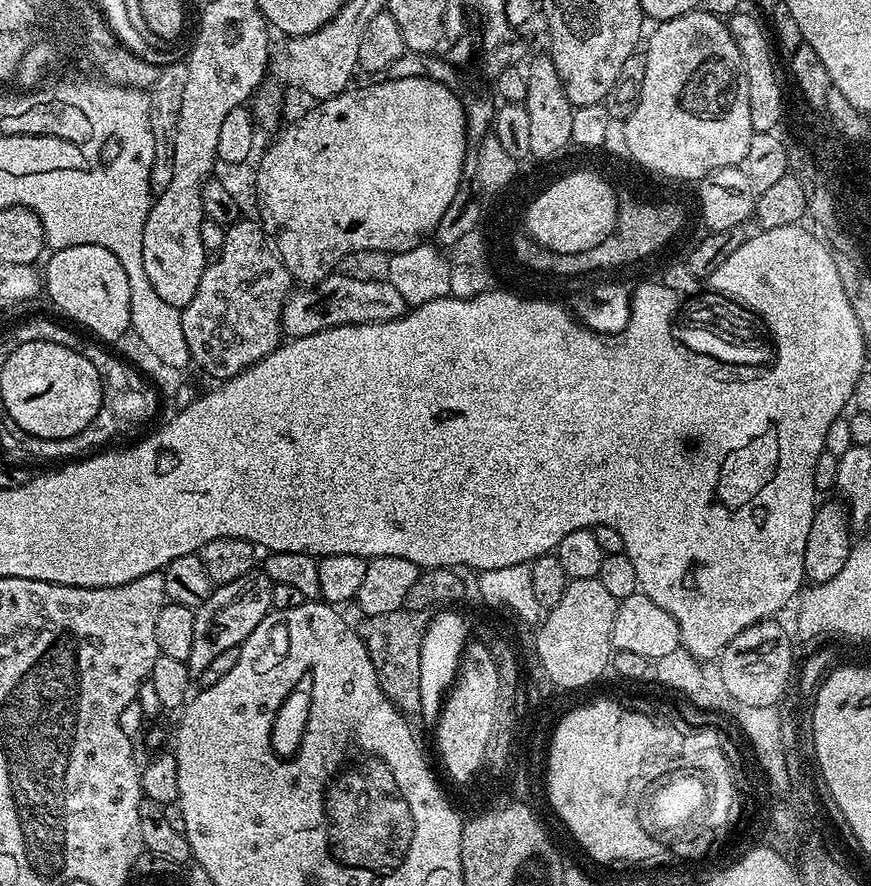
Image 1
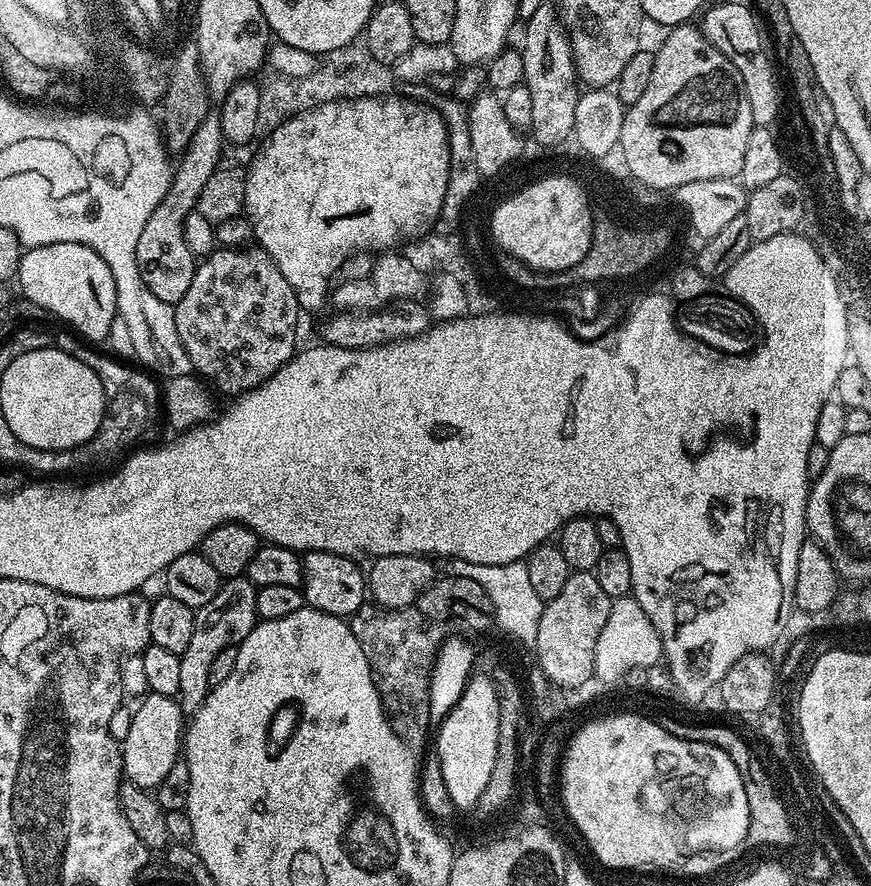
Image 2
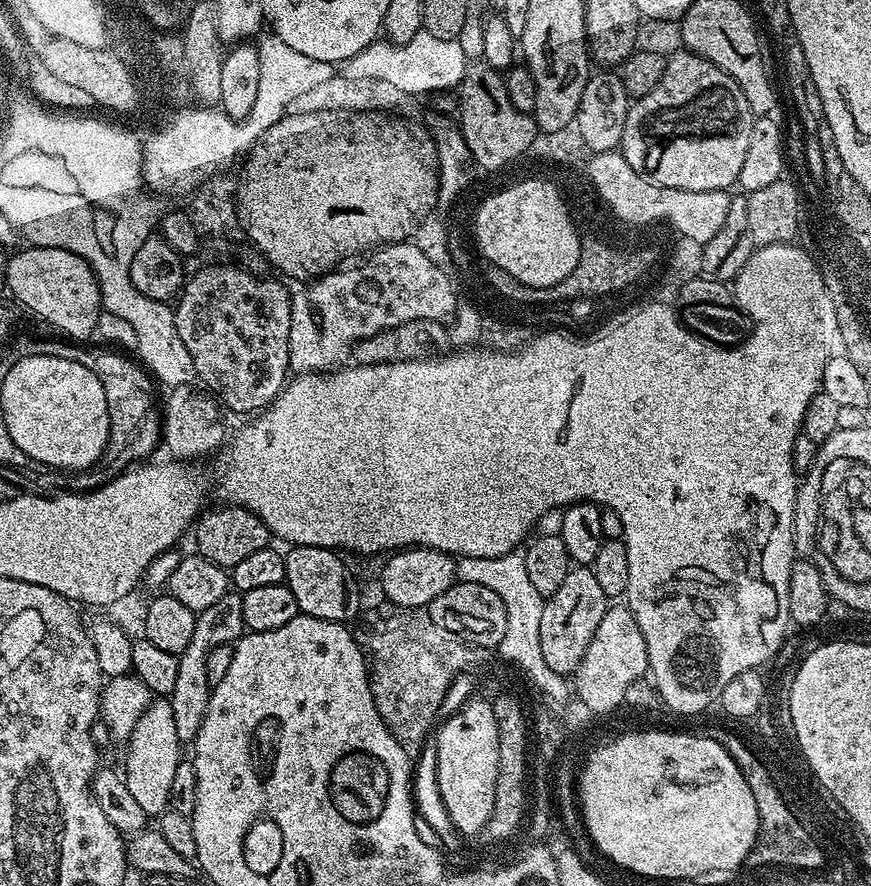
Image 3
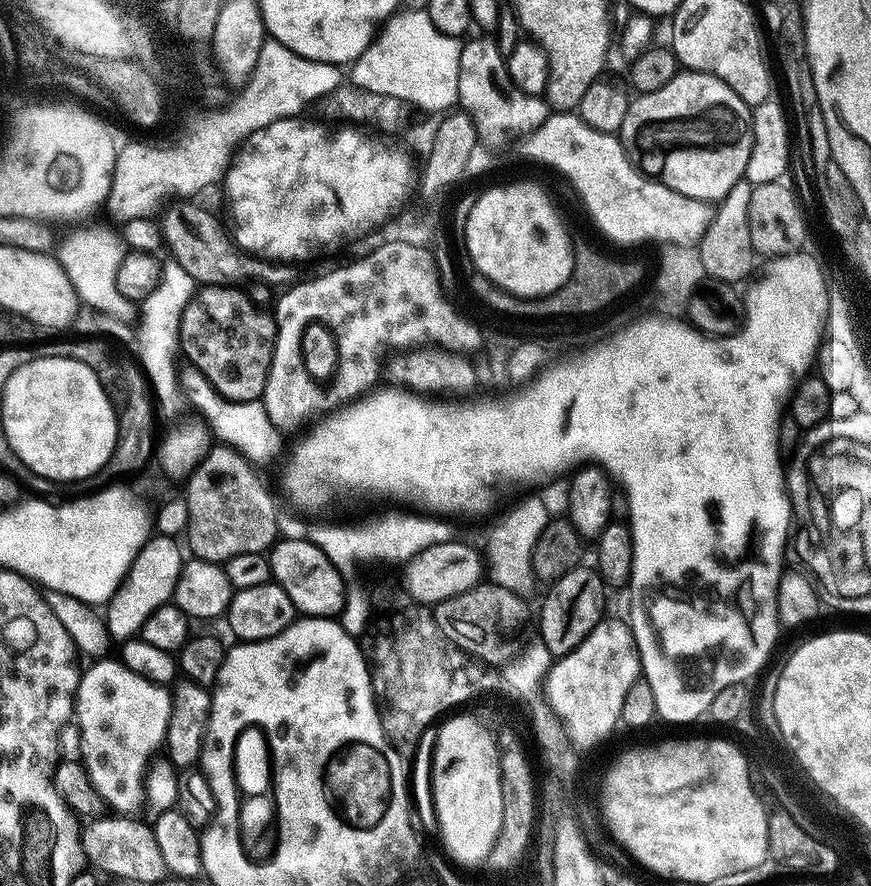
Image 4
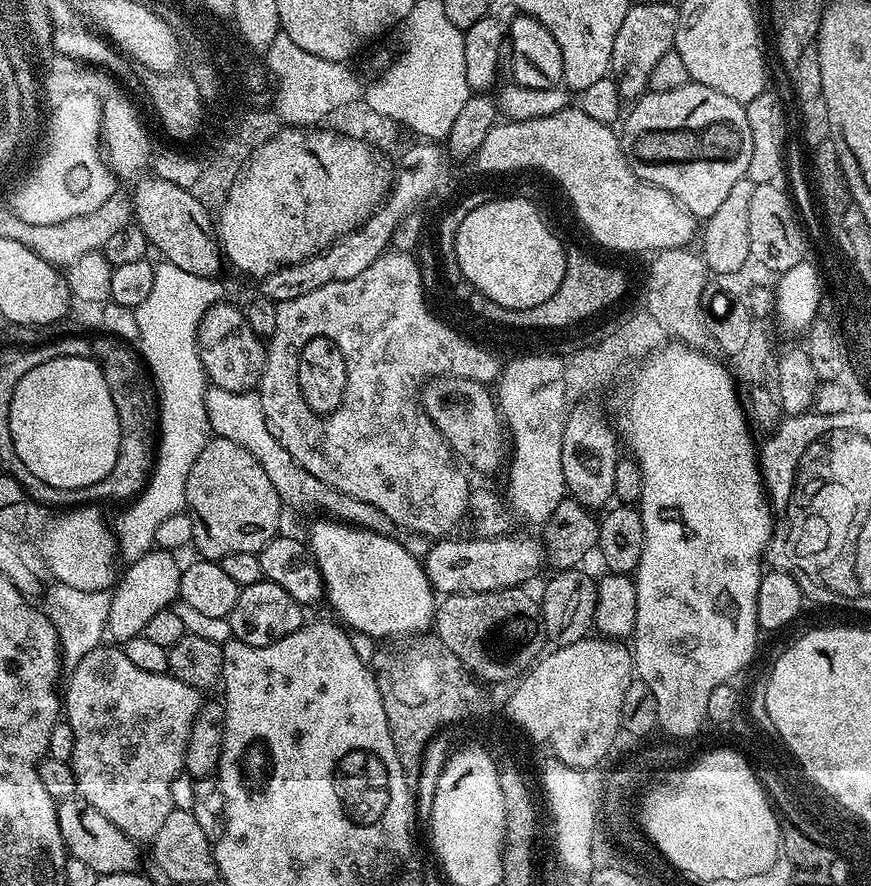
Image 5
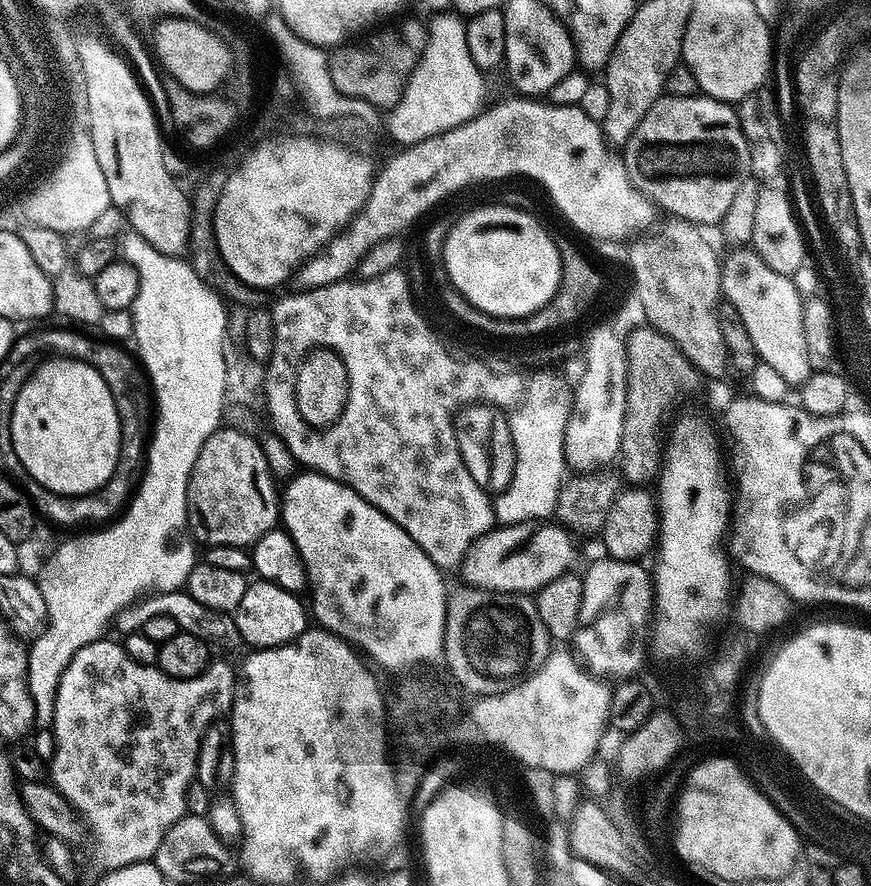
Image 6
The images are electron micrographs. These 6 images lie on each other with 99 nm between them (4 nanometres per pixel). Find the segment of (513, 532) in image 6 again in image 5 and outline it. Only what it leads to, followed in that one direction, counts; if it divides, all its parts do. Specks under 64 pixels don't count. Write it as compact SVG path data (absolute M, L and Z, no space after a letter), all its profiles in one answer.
M507 534L480 540L452 540L456 538L440 538L429 547L422 563L424 573L432 583L433 589L440 594L455 594L457 592L493 592L499 588L515 588L527 585L527 580L539 570L544 568L545 550L539 539L532 536L516 536Z

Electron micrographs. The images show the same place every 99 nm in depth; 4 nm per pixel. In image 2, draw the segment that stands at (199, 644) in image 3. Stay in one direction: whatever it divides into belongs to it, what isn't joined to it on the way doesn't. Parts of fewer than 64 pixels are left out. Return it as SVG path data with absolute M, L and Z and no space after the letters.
M247 575L233 576L220 585L218 594L206 602L206 606L195 609L194 635L180 656L182 670L178 673L178 697L184 714L194 714L204 705L210 691L210 665L222 650L234 648L244 641L258 623L256 614L257 587Z

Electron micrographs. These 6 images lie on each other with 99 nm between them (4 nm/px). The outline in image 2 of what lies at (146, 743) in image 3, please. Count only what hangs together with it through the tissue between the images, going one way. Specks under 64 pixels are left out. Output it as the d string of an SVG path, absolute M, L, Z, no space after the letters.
M147 693L133 709L129 733L121 741L123 775L139 788L154 790L166 778L174 762L179 759L184 733L184 713L179 701L168 695Z

